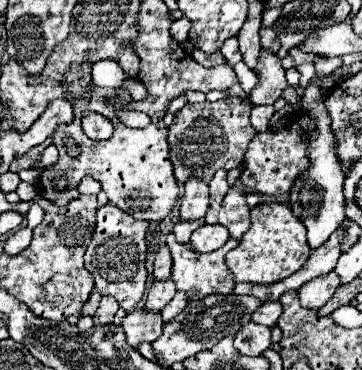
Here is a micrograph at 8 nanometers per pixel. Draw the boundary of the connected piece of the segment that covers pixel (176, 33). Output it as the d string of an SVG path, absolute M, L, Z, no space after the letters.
M182 17L182 19L178 19L178 21L172 23L170 33L172 33L174 39L178 39L178 43L182 43L184 39L188 39L188 31L190 31L190 27L192 27L190 19L188 19L188 17Z

